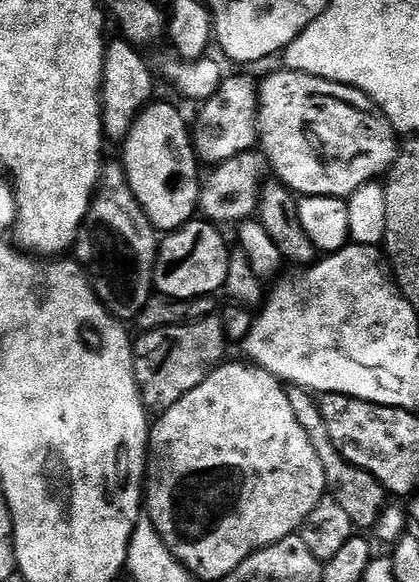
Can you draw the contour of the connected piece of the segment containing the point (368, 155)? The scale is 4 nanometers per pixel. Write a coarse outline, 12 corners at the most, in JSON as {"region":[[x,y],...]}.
{"region":[[279,68],[258,140],[298,196],[347,199],[398,158],[355,86]]}

